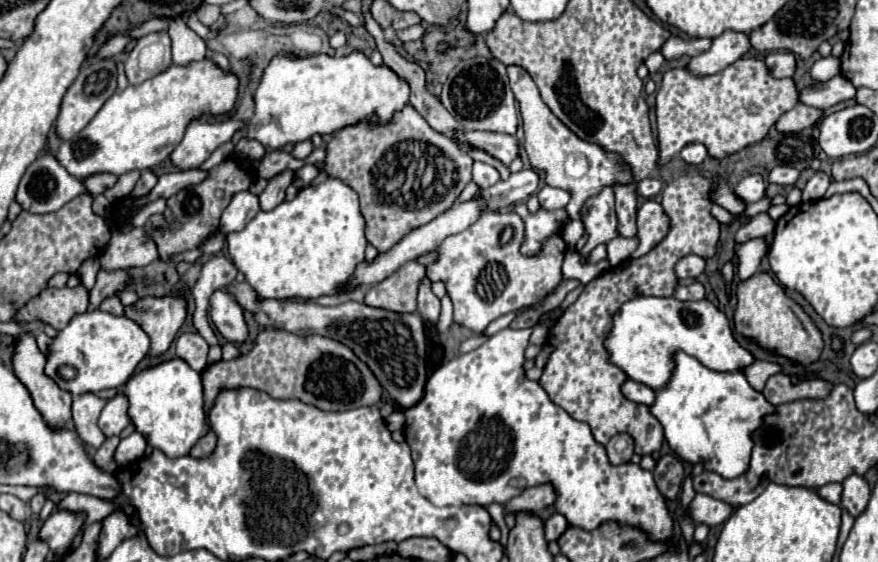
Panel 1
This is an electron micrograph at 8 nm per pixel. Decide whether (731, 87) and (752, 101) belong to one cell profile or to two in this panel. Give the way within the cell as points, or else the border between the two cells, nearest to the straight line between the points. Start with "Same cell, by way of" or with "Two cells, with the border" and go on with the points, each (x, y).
Same cell, by way of (743, 93)

